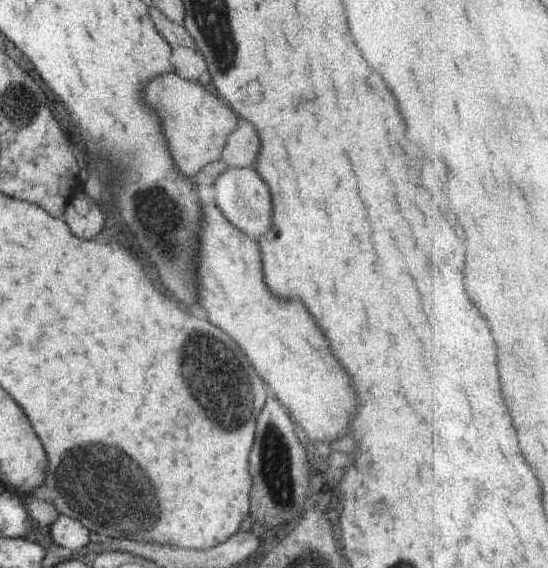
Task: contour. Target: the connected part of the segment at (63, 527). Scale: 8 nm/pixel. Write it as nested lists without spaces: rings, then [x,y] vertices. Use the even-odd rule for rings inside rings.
[[[58,516],[49,526],[52,541],[60,547],[68,548],[70,551],[80,551],[88,546],[88,529],[76,519],[68,516]]]

